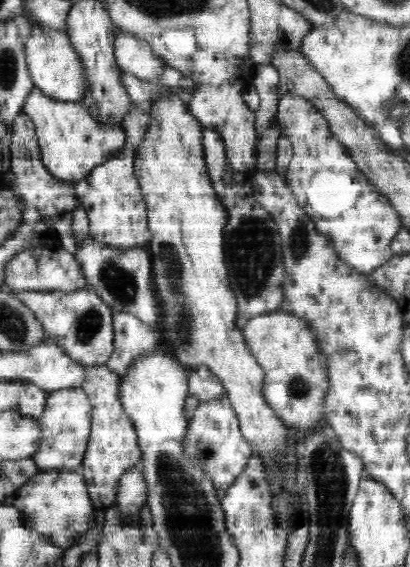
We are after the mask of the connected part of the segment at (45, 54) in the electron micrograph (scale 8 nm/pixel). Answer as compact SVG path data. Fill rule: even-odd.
M35 25L31 37L26 42L26 66L38 91L54 100L77 102L82 92L80 64L67 33L50 31Z

